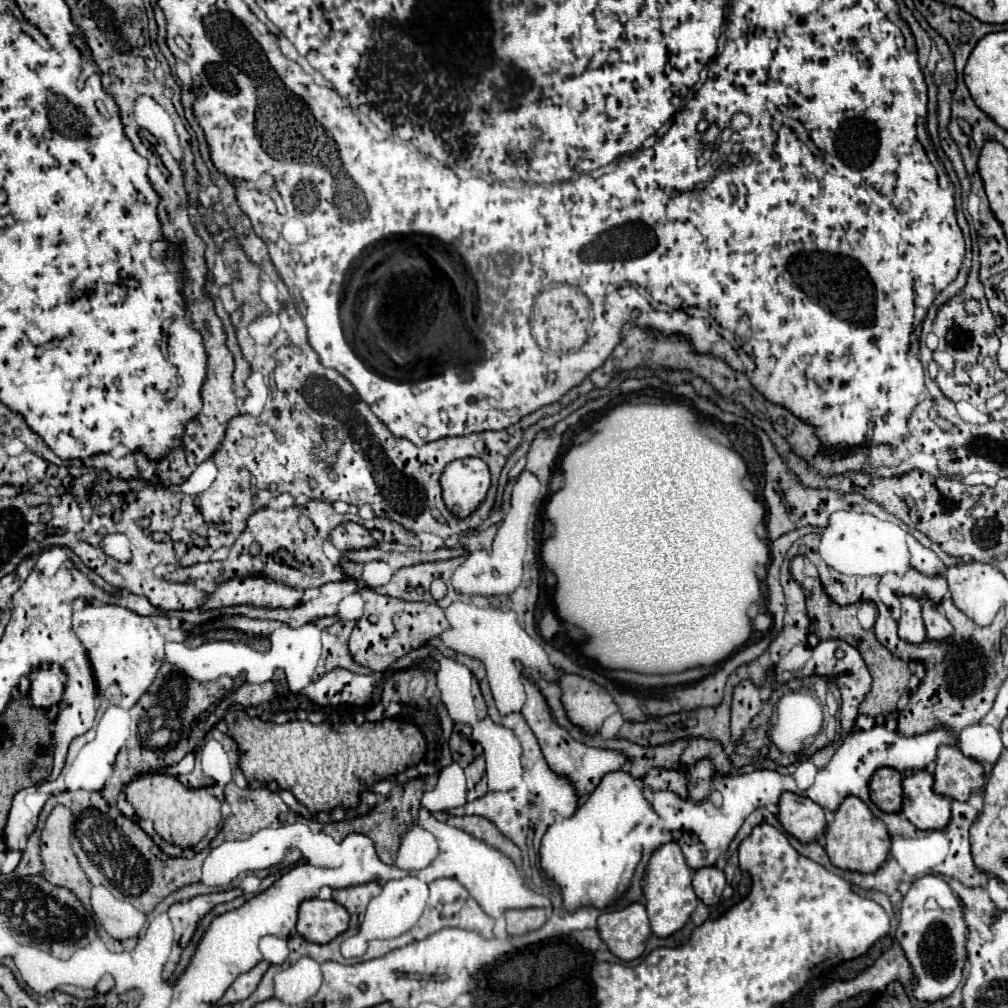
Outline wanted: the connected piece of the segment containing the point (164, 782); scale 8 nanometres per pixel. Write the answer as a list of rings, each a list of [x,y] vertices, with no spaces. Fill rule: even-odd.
[[[154,774],[152,778],[148,776],[140,776],[136,780],[132,780],[126,786],[126,800],[134,806],[136,816],[144,818],[144,820],[152,820],[154,822],[154,830],[170,844],[178,844],[180,848],[192,848],[196,846],[210,828],[216,828],[222,820],[220,814],[220,800],[216,796],[212,796],[206,788],[186,788],[176,776],[164,776],[164,774]]]

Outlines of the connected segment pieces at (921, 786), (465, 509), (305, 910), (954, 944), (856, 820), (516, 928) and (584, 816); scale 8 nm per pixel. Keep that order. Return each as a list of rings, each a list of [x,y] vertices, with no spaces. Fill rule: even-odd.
[[[914,770],[912,776],[902,778],[902,814],[920,830],[944,830],[950,822],[950,798],[936,794],[932,782],[928,770]]]
[[[460,458],[446,464],[440,476],[440,486],[448,510],[462,518],[485,499],[491,487],[491,475],[480,458]]]
[[[310,898],[298,908],[296,930],[310,942],[326,944],[348,928],[350,914],[336,900]]]
[[[922,876],[912,882],[910,890],[902,898],[896,940],[900,942],[908,962],[914,968],[914,976],[918,980],[914,994],[918,1000],[932,1002],[944,998],[960,984],[966,960],[966,934],[968,928],[962,918],[958,894],[944,880],[936,876]],[[928,900],[934,900],[938,908],[926,908]]]
[[[846,796],[840,808],[834,812],[834,820],[826,826],[824,850],[830,862],[838,868],[856,872],[876,872],[878,866],[890,854],[890,834],[886,830],[886,824],[876,818],[860,798]]]
[[[524,908],[506,912],[508,934],[526,934],[530,930],[538,930],[544,922],[546,922],[544,908]]]
[[[616,770],[602,778],[602,784],[576,810],[574,816],[554,822],[542,838],[540,858],[546,876],[558,880],[566,910],[578,906],[606,908],[628,886],[642,856],[646,830],[658,820],[642,794],[642,784],[628,772]]]

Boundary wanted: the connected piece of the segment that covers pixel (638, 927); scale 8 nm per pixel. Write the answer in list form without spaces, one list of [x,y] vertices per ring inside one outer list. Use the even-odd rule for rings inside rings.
[[[632,902],[626,908],[604,912],[598,918],[600,938],[608,944],[610,952],[622,960],[634,960],[644,952],[644,944],[652,934],[646,906]]]

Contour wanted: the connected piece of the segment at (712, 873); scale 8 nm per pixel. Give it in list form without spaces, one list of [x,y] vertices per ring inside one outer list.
[[[704,866],[694,872],[692,886],[694,886],[696,896],[704,904],[716,904],[726,886],[726,878],[724,878],[724,872],[718,870],[716,866]]]

